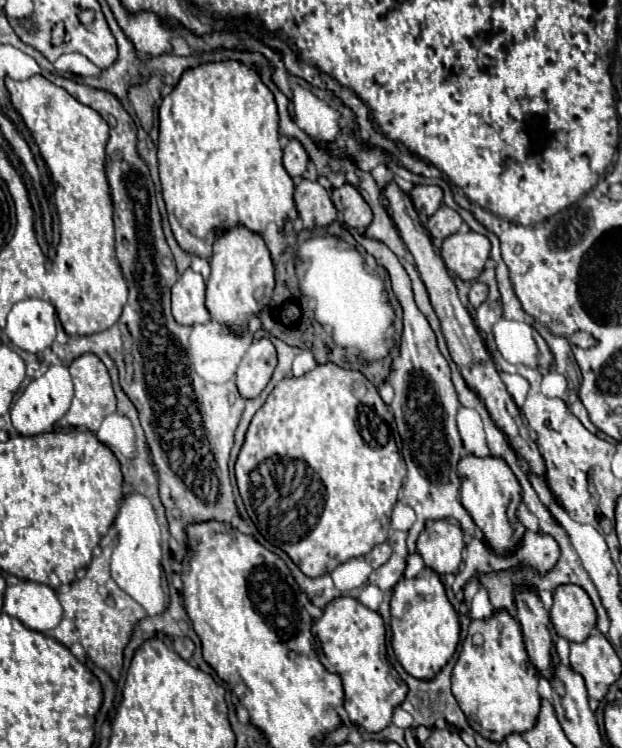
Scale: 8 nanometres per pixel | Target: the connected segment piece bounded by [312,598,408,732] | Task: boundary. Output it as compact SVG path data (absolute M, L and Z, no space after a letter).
M336 598L324 608L320 620L312 626L320 646L320 662L342 678L344 708L352 724L360 724L368 732L380 732L392 724L394 710L408 694L406 682L386 658L386 630L378 612L368 610L354 598Z

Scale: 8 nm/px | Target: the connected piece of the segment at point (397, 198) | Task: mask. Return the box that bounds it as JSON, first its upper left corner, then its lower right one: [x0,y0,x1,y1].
[384,184,544,476]

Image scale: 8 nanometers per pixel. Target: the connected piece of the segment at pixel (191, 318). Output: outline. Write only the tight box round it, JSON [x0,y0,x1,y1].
[172,268,210,326]

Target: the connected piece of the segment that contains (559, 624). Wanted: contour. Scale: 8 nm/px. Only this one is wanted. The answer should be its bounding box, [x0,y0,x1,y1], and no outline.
[550,584,596,642]

